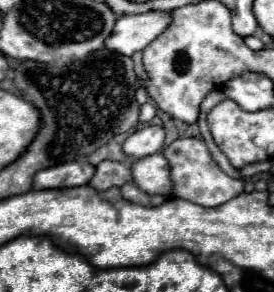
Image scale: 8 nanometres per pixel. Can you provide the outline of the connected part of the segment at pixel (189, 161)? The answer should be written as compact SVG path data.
M187 137L177 139L169 147L163 149L163 155L167 157L171 165L171 179L173 179L173 197L187 199L191 203L203 205L203 207L219 207L225 201L231 201L233 197L243 193L243 181L229 177L221 171L221 167L213 161L207 145L199 137Z

